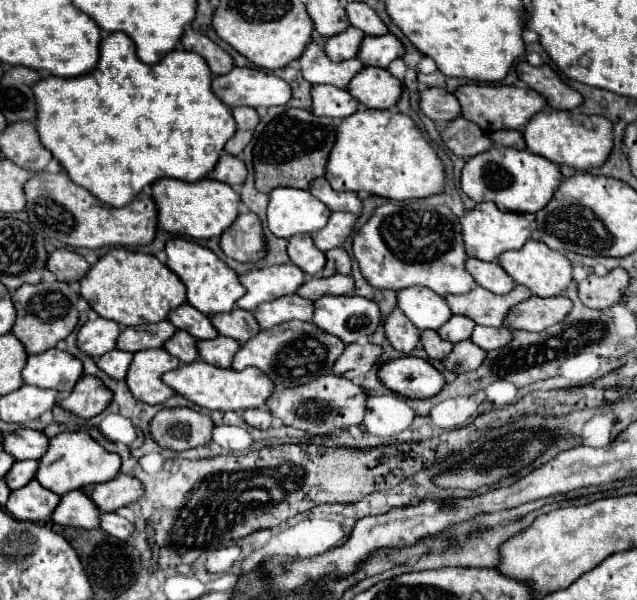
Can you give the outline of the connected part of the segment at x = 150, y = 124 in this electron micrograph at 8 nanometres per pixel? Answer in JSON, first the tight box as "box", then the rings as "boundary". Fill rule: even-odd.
{"box":[32,33,236,207],"boundary":[[[120,33],[108,35],[108,37],[104,35],[100,41],[100,57],[98,57],[94,71],[80,75],[80,77],[72,77],[72,79],[62,79],[62,77],[50,75],[50,77],[40,79],[32,85],[34,99],[36,99],[36,131],[38,131],[42,147],[46,147],[52,153],[52,157],[62,165],[62,169],[68,173],[68,177],[76,185],[84,187],[86,191],[90,191],[96,199],[100,199],[106,205],[122,207],[124,203],[128,203],[128,199],[134,199],[142,189],[146,189],[150,183],[158,181],[162,177],[172,177],[172,179],[194,183],[194,181],[204,179],[214,169],[214,165],[218,163],[218,157],[222,153],[224,143],[236,133],[234,131],[236,123],[232,123],[230,109],[224,103],[220,103],[220,99],[216,99],[216,95],[212,95],[210,83],[212,83],[212,75],[210,75],[208,67],[204,67],[204,59],[200,59],[198,55],[192,55],[192,51],[174,49],[174,51],[166,53],[160,59],[160,63],[144,65],[136,59],[136,53],[132,51],[132,39],[128,39],[128,35],[120,35]]]}

